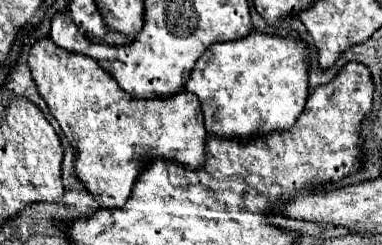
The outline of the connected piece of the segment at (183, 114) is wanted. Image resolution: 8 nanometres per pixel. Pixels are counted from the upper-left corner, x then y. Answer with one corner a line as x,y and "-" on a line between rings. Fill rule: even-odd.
42,39
32,47
28,63
42,99
48,103
68,141
74,141
74,149
78,155
76,175
84,183
92,199
98,203
98,207
122,207
128,201
136,179
146,169
146,163
154,159
162,157
174,163
182,163
186,169
204,167
208,135
202,121
200,101
194,93
182,91
164,99
132,99
116,85
112,75
100,69
94,59
58,49
56,45
52,45
50,39

